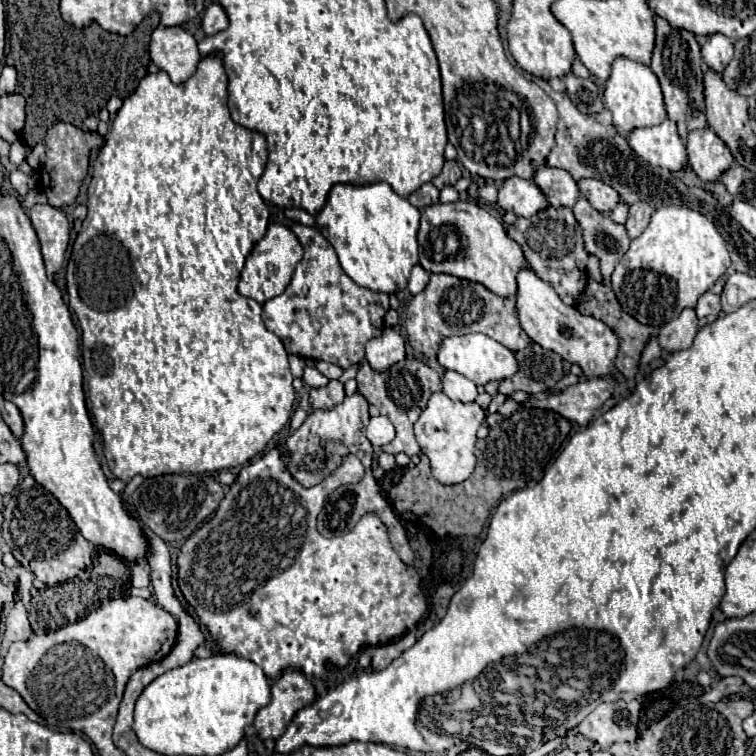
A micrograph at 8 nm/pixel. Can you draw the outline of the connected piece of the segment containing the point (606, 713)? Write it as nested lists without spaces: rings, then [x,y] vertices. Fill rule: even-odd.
[[[624,702],[616,704],[600,704],[594,712],[586,716],[586,720],[578,726],[580,734],[594,740],[600,748],[610,748],[618,742],[636,742],[638,740],[638,716],[640,702]]]

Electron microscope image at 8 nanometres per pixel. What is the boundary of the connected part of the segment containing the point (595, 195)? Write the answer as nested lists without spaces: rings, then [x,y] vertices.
[[[586,178],[586,180],[580,180],[578,186],[580,186],[582,196],[584,196],[596,210],[600,210],[600,212],[604,212],[604,214],[612,212],[612,210],[616,208],[616,204],[620,202],[620,194],[618,194],[612,186],[604,184],[604,182],[600,182],[600,180]]]

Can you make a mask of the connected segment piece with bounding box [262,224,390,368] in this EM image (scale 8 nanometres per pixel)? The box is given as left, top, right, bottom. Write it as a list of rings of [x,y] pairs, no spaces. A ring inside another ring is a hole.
[[[296,224],[292,230],[304,246],[304,258],[298,262],[288,288],[280,296],[274,296],[262,304],[262,320],[264,320],[266,328],[282,340],[288,354],[332,362],[340,368],[350,368],[352,364],[362,362],[364,344],[370,338],[382,336],[384,314],[390,309],[389,295],[372,292],[368,288],[354,284],[348,278],[348,274],[342,270],[338,256],[334,252],[334,248],[330,246],[330,242],[316,228]]]

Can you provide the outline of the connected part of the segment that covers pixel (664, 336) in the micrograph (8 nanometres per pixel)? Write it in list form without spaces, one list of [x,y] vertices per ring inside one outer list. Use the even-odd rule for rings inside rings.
[[[684,308],[678,318],[664,324],[658,334],[658,342],[666,352],[678,352],[692,346],[698,332],[698,318],[694,308]]]

